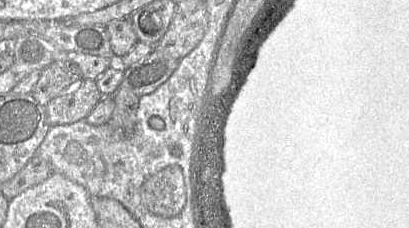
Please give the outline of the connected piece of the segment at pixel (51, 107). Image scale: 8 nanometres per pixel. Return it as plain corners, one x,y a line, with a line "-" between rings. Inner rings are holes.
83,79
45,104
47,123
58,126
86,119
103,96
96,80

